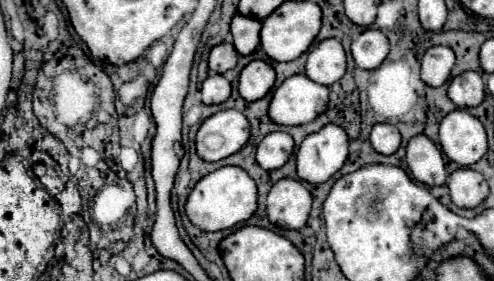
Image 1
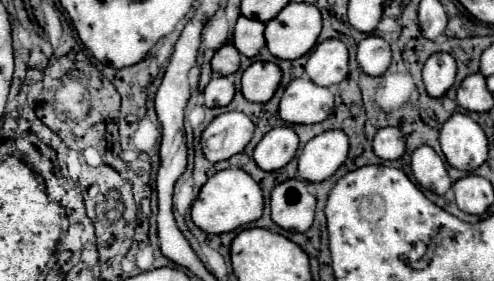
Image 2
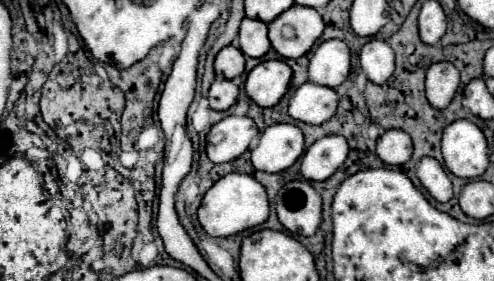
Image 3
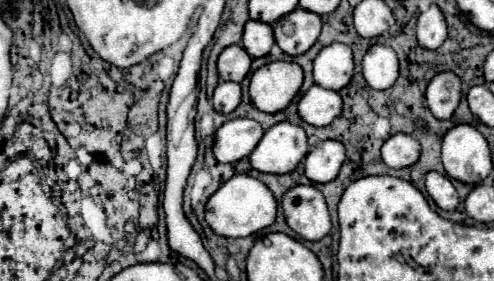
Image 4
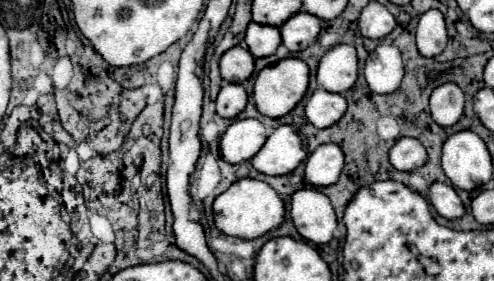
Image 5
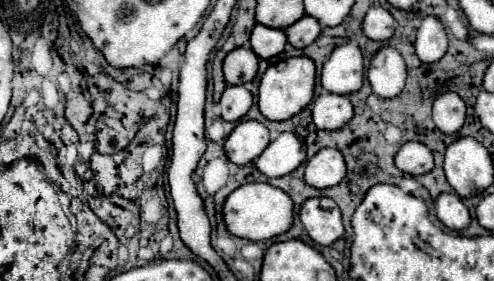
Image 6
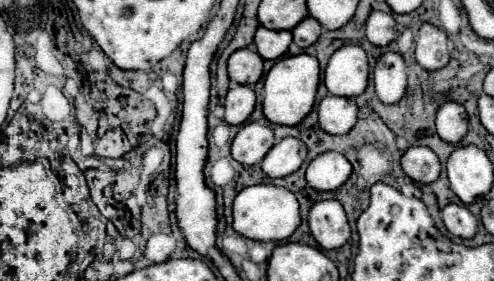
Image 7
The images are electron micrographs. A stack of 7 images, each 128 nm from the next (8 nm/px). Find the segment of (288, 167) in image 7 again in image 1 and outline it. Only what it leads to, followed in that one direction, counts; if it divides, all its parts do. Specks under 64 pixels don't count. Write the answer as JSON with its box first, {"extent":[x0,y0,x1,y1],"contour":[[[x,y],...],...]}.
{"extent":[256,132,294,170],"contour":[[[286,132],[268,134],[256,148],[256,162],[264,170],[282,168],[294,150],[294,140]]]}

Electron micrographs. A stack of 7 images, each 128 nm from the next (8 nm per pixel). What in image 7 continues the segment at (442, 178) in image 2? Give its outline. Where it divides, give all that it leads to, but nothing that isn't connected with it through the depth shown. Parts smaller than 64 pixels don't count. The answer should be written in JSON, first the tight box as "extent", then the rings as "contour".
{"extent":[442,204,478,238],"contour":[[[448,204],[442,208],[442,222],[450,234],[460,238],[472,238],[476,234],[478,220],[460,204]]]}

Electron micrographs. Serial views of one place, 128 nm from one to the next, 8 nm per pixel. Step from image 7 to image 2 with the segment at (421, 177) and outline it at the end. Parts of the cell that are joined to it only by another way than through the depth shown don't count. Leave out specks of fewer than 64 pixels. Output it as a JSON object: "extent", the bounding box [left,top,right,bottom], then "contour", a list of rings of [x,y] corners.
{"extent":[372,128,406,160],"contour":[[[380,128],[372,140],[374,154],[382,160],[396,160],[406,150],[406,146],[402,148],[402,140],[400,128]]]}

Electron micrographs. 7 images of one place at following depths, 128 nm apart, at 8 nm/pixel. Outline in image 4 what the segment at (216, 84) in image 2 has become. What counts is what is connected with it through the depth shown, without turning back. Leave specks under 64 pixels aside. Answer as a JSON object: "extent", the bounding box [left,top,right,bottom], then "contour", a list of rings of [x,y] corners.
{"extent":[212,82,242,114],"contour":[[[220,82],[216,86],[214,98],[212,98],[214,110],[222,112],[222,114],[228,114],[240,104],[240,98],[242,98],[240,84],[236,84],[236,82]]]}

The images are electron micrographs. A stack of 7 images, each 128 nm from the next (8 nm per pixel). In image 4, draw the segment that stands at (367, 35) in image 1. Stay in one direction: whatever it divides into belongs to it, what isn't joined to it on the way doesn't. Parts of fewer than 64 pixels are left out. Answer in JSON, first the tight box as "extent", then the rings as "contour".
{"extent":[362,44,398,90],"contour":[[[384,44],[370,46],[362,60],[362,74],[368,86],[372,86],[374,90],[390,88],[398,78],[396,52]]]}

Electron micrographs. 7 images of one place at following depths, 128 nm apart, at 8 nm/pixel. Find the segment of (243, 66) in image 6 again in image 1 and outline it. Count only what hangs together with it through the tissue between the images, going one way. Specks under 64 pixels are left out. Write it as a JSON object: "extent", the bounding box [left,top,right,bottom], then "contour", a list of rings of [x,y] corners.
{"extent":[208,44,238,74],"contour":[[[218,44],[212,48],[210,52],[210,60],[208,60],[208,66],[212,72],[216,74],[224,74],[226,70],[232,70],[236,66],[236,60],[238,60],[238,52],[232,44]]]}

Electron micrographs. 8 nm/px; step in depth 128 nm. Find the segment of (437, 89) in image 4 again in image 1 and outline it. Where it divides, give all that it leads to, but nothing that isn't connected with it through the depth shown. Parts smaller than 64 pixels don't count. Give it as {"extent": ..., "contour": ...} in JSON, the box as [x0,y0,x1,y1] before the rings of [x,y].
{"extent":[422,46,454,86],"contour":[[[432,46],[422,58],[422,80],[428,86],[442,86],[454,66],[454,52],[448,46]]]}

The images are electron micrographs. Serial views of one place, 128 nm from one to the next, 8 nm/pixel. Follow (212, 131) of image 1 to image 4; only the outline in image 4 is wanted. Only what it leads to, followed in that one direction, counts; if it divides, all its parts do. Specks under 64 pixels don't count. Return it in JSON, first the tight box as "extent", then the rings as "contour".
{"extent":[214,118,262,162],"contour":[[[252,118],[224,122],[214,136],[214,158],[218,162],[238,162],[246,158],[262,138],[262,126]]]}

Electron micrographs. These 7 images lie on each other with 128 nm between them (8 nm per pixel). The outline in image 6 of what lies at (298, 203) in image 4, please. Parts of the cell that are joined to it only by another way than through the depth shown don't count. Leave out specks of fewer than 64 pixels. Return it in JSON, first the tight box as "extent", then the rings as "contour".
{"extent":[298,198,344,246],"contour":[[[332,198],[304,200],[298,216],[300,216],[300,222],[304,224],[308,236],[316,244],[330,246],[344,234],[340,210]]]}

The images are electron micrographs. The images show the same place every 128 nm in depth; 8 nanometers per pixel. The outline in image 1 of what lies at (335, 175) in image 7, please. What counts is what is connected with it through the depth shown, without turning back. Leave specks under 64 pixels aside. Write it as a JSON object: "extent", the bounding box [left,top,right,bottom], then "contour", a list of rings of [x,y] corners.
{"extent":[296,124,348,184],"contour":[[[326,124],[320,132],[306,136],[296,152],[300,180],[320,184],[330,180],[348,158],[348,136],[344,128]]]}

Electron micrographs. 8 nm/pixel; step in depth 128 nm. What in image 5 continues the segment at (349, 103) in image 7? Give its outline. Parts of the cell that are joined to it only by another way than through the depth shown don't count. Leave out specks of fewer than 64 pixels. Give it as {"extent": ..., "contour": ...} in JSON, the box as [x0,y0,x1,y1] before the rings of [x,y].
{"extent":[306,88,346,128],"contour":[[[322,88],[314,90],[314,94],[306,102],[306,118],[316,128],[328,128],[336,124],[346,112],[346,100],[342,94],[332,94]]]}

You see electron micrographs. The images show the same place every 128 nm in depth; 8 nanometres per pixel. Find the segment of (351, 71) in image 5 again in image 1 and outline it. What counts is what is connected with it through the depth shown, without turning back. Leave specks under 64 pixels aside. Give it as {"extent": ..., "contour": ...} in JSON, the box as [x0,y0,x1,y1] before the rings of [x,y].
{"extent":[304,38,346,86],"contour":[[[336,38],[322,40],[308,52],[304,74],[324,86],[334,84],[346,72],[346,54]]]}

